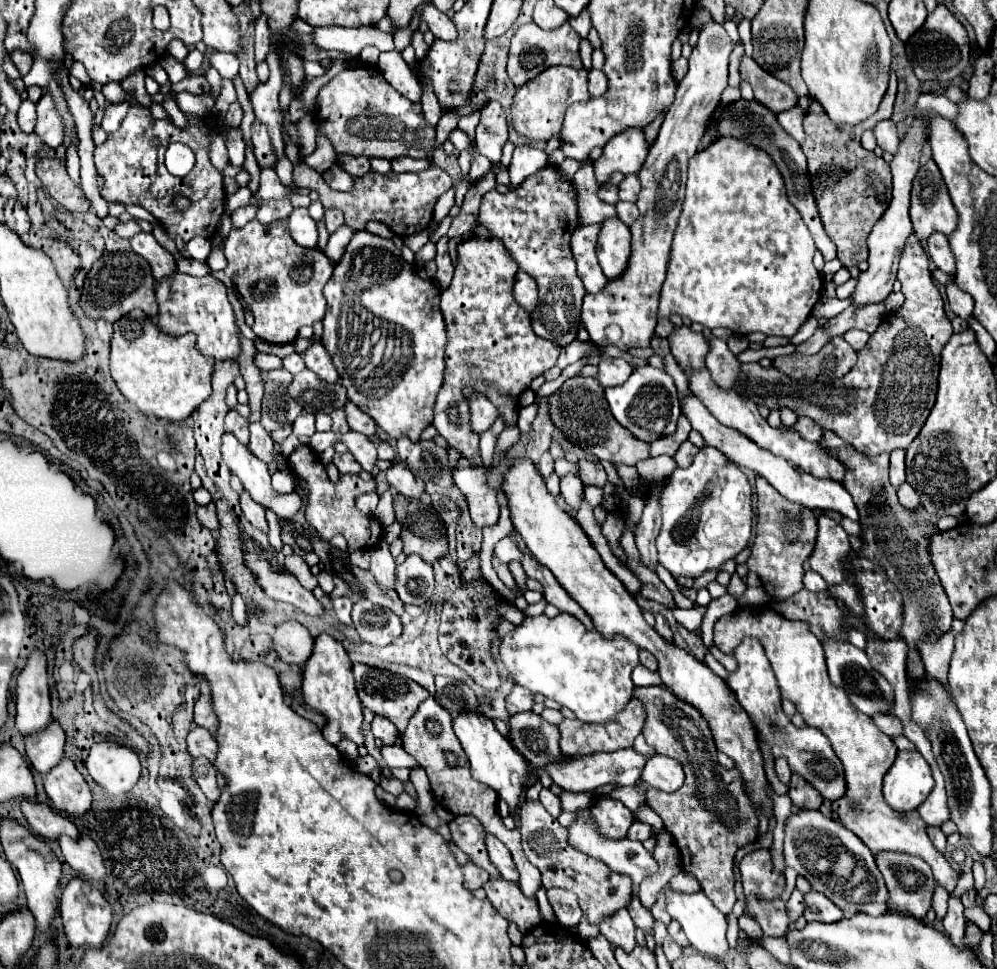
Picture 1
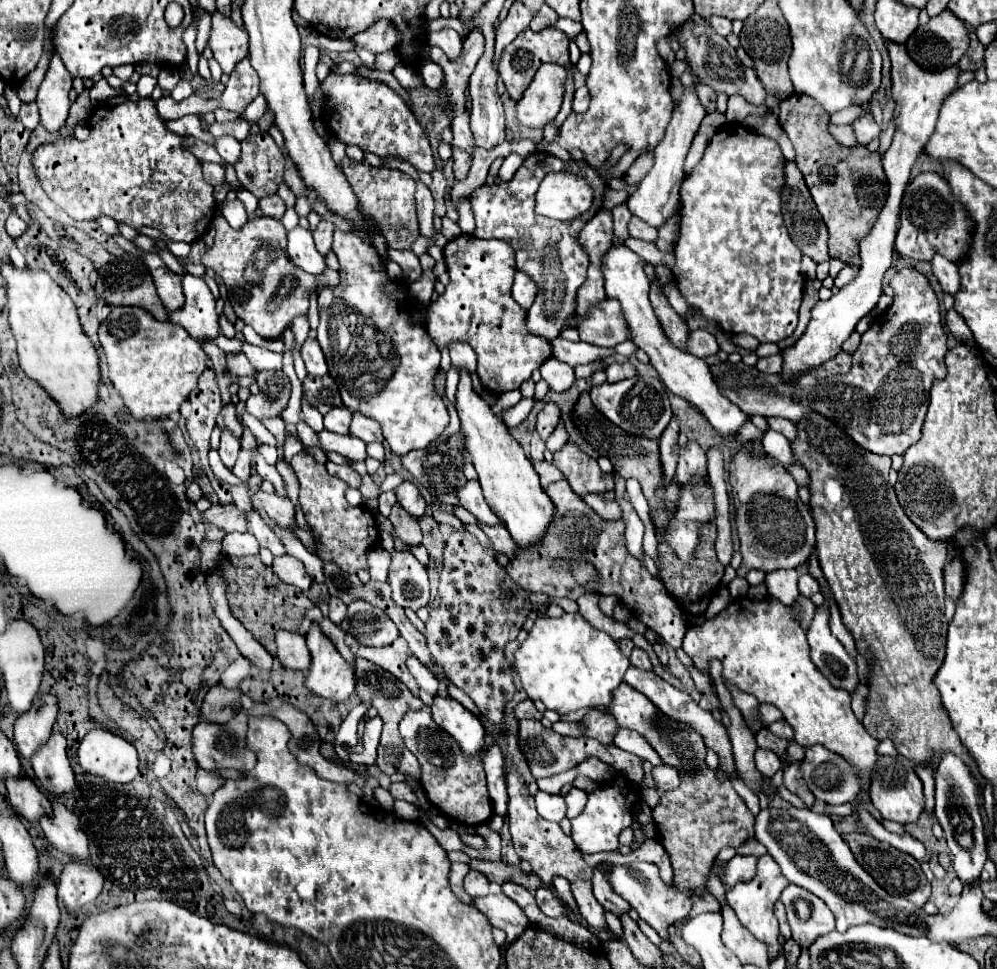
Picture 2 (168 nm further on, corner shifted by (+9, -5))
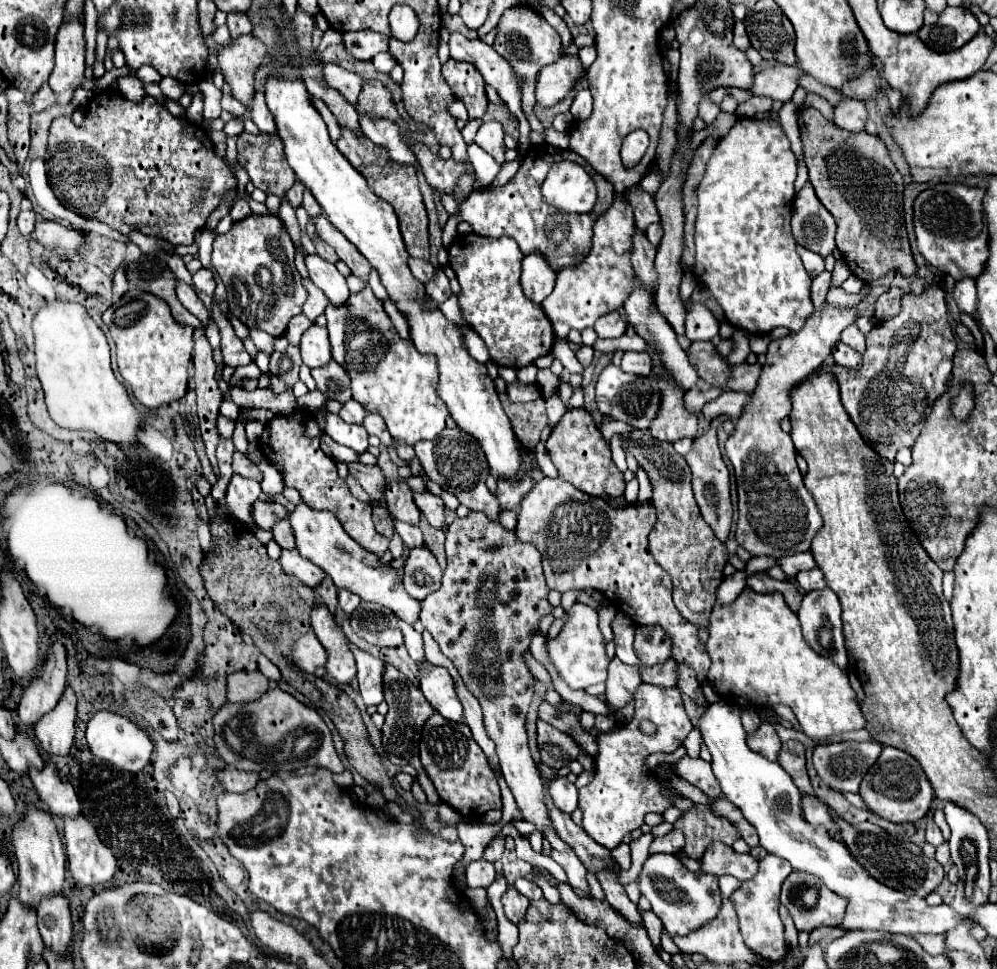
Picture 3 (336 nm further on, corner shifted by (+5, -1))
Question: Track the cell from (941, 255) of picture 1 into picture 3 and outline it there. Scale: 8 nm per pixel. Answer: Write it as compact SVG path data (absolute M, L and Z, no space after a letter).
M965 277L965 279L959 279L955 283L955 289L953 289L953 297L959 305L961 311L973 315L975 311L975 299L977 299L977 289L975 289L975 281Z

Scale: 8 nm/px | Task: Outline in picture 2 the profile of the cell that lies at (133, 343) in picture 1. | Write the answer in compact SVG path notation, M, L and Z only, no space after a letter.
M113 307L99 327L99 341L107 355L109 377L135 419L159 419L179 411L209 361L201 343L181 325L157 321L141 307Z

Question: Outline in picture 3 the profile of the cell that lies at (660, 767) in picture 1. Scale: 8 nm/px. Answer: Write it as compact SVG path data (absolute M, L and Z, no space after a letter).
M685 755L681 761L675 763L675 775L689 781L695 787L699 787L707 797L721 795L719 783L717 783L717 779L713 779L711 763L707 763L703 759L693 759L693 757Z

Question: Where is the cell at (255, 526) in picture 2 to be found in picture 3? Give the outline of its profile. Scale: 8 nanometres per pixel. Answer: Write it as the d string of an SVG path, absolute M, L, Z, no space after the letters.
M281 519L281 523L275 523L271 527L271 533L273 533L273 539L281 545L281 549L295 549L295 537L285 519Z

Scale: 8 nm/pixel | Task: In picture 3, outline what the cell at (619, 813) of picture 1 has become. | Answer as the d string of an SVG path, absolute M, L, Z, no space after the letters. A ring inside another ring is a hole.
M643 683L637 689L637 695L635 695L635 717L633 717L633 721L629 721L625 727L613 727L609 733L599 733L599 739L597 739L599 751L595 755L595 777L593 777L593 781L587 787L579 789L579 809L583 811L583 829L587 831L587 835L591 839L595 839L597 843L601 843L603 847L615 849L623 841L623 837L627 833L631 833L633 829L637 829L637 827L643 825L645 813L649 813L649 811L663 813L667 807L671 807L669 799L665 799L663 793L661 793L659 781L643 765L643 759L647 755L651 755L651 753L673 753L681 745L681 741L687 737L687 733L691 729L693 729L693 725L691 725L691 721L687 717L687 711L683 707L681 693L679 693L677 687L661 689L661 687ZM641 721L655 723L657 731L653 735L643 733L639 729L639 723Z

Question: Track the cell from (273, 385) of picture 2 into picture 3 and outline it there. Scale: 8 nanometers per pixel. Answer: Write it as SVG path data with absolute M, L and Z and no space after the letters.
M289 345L287 349L289 353L273 353L271 355L271 371L281 379L285 381L287 387L293 387L297 381L299 381L299 367L301 367L301 355L299 355L299 361L295 363L295 359L291 355L295 355L295 351L299 351L299 347L293 347Z

